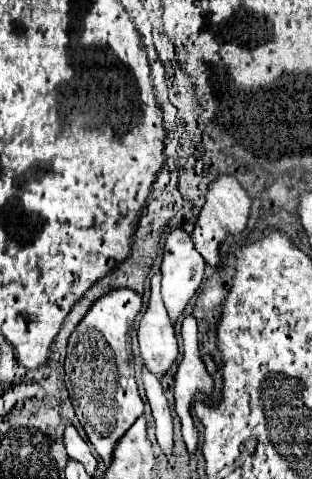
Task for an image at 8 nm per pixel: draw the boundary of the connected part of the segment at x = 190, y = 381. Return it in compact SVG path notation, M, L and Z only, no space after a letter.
M191 313L185 315L181 325L181 337L183 337L183 359L177 365L177 371L173 375L173 395L175 395L175 411L183 425L183 439L187 443L189 455L193 457L195 445L197 445L197 429L193 425L189 405L197 393L211 393L213 381L205 369L205 363L201 361L199 347L197 347L197 323Z

